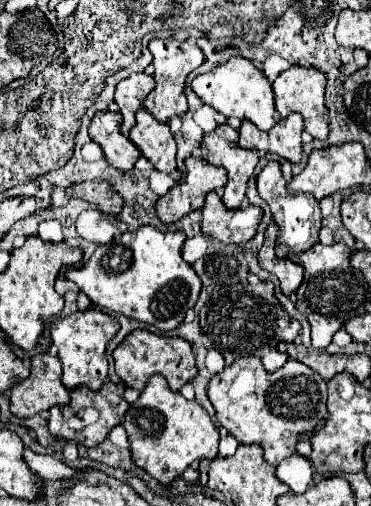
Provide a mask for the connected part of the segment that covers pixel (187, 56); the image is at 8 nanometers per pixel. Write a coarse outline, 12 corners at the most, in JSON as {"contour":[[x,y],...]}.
{"contour":[[152,39],[156,87],[144,107],[166,123],[188,111],[184,83],[204,63],[196,43]]}

